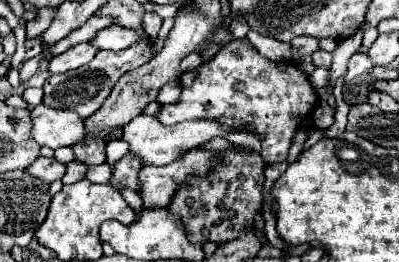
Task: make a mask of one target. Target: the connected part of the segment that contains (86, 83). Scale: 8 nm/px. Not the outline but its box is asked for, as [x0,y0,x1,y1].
[44,40,152,118]

